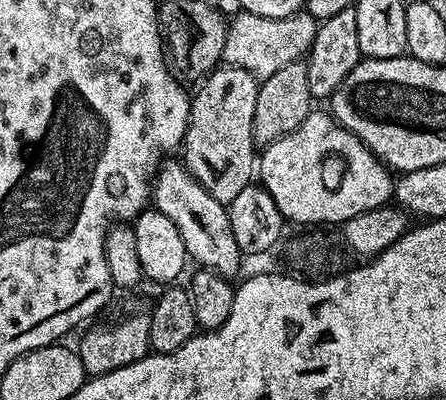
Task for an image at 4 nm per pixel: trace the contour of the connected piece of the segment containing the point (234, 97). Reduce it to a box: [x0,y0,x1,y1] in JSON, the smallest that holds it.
[184,64,260,204]

